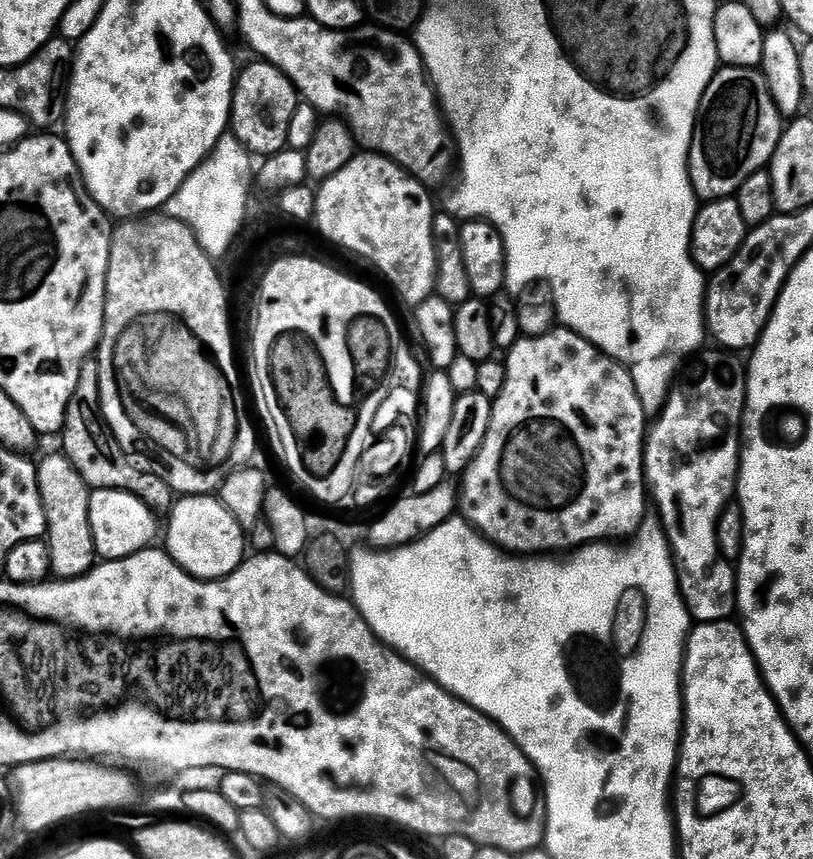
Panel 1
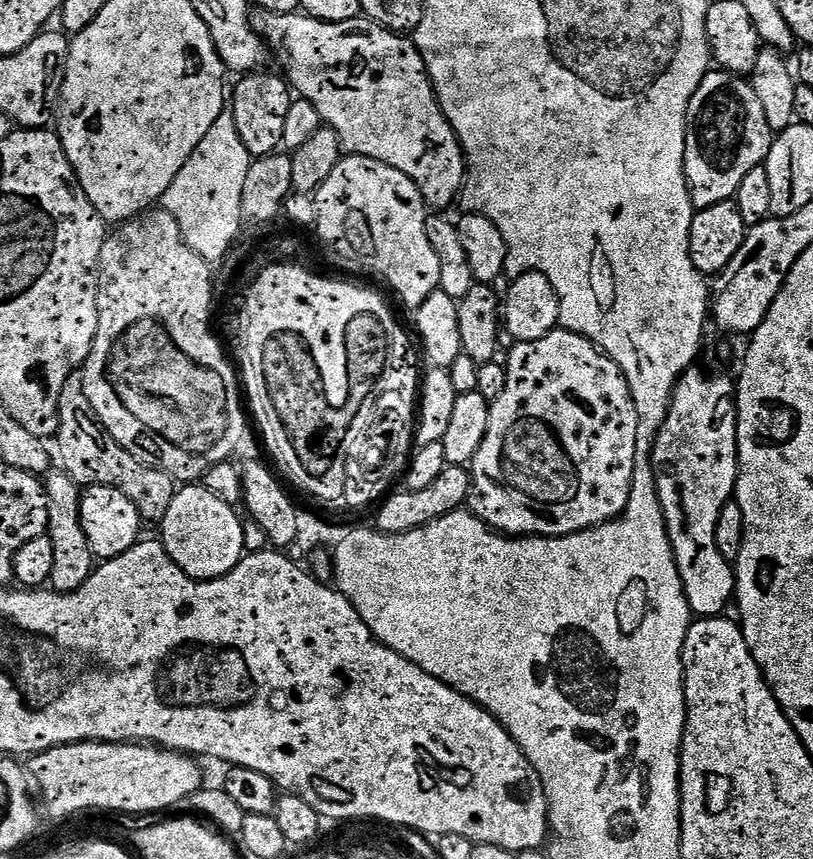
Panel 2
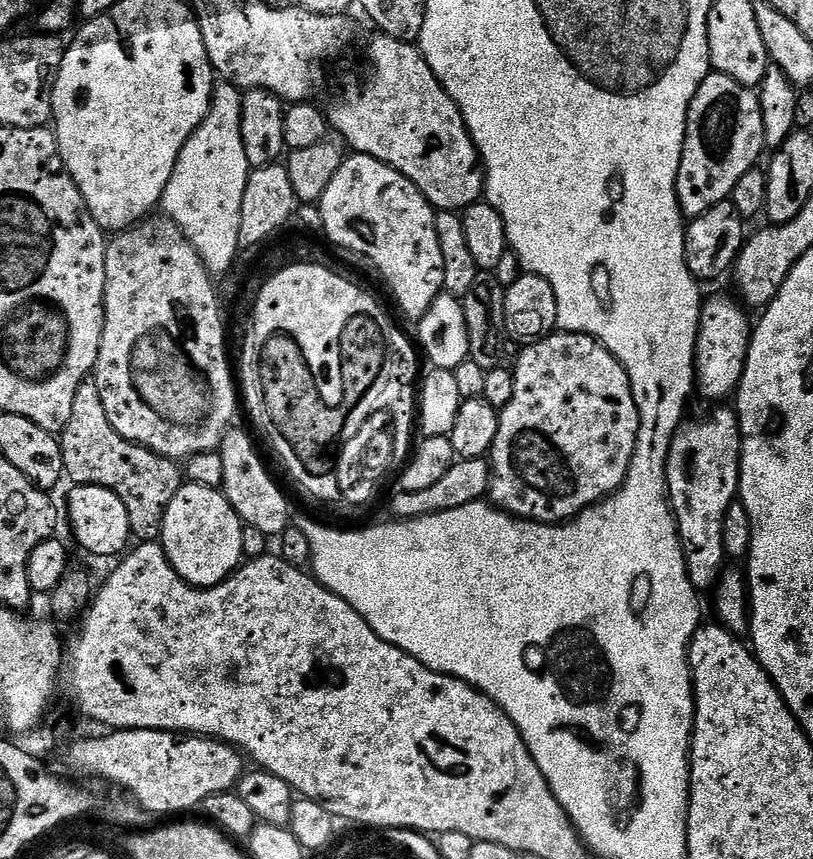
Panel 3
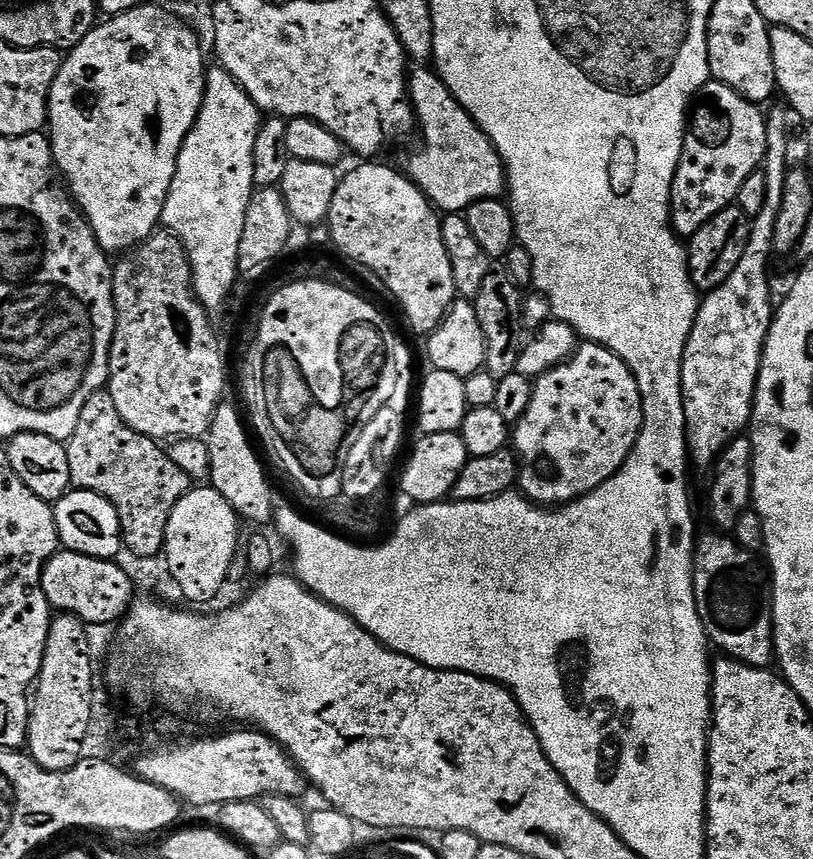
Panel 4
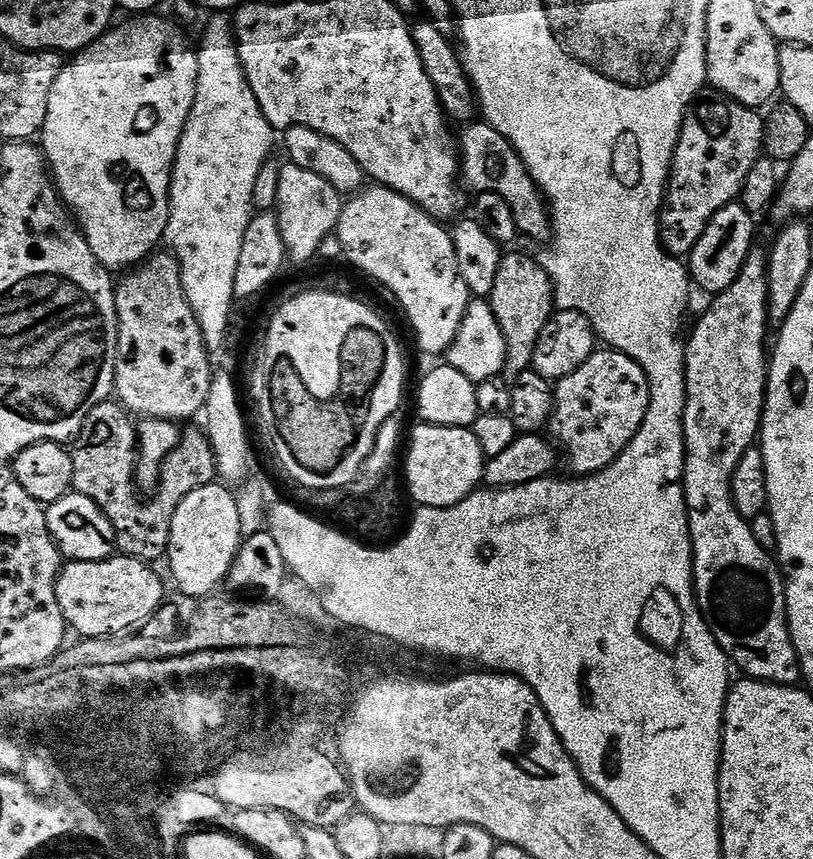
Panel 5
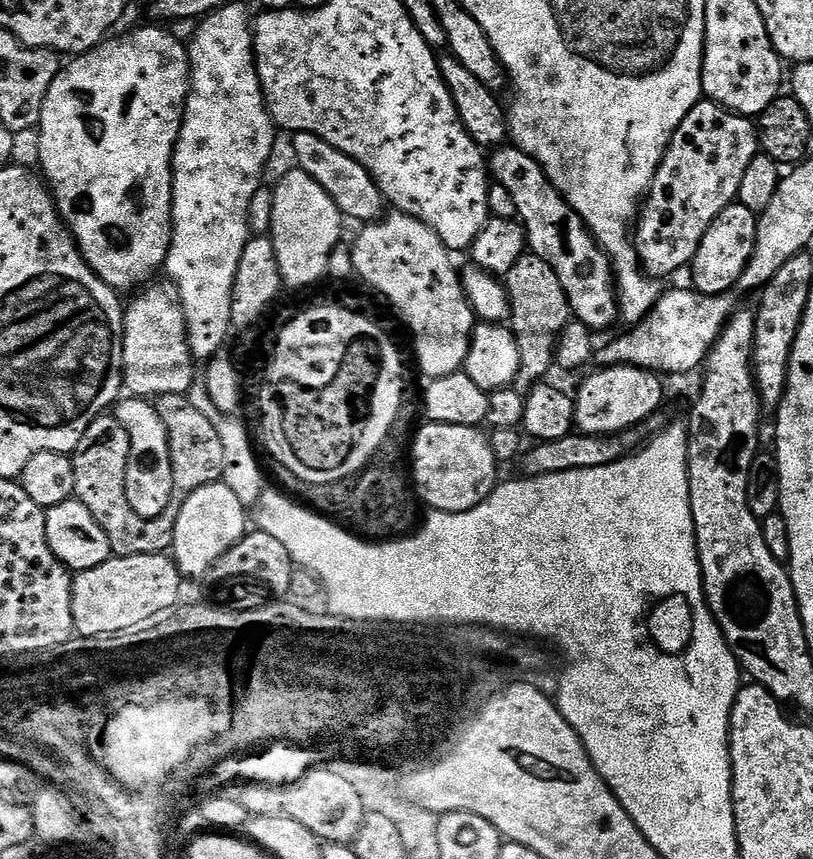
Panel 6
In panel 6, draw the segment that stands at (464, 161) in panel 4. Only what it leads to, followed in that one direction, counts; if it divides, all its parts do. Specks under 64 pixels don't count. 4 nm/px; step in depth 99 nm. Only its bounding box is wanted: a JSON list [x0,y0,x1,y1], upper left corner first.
[486,146,618,330]

